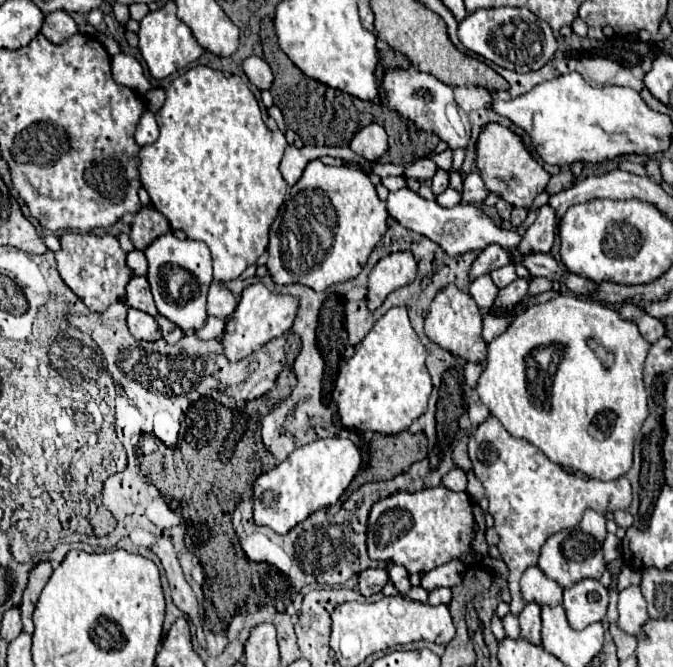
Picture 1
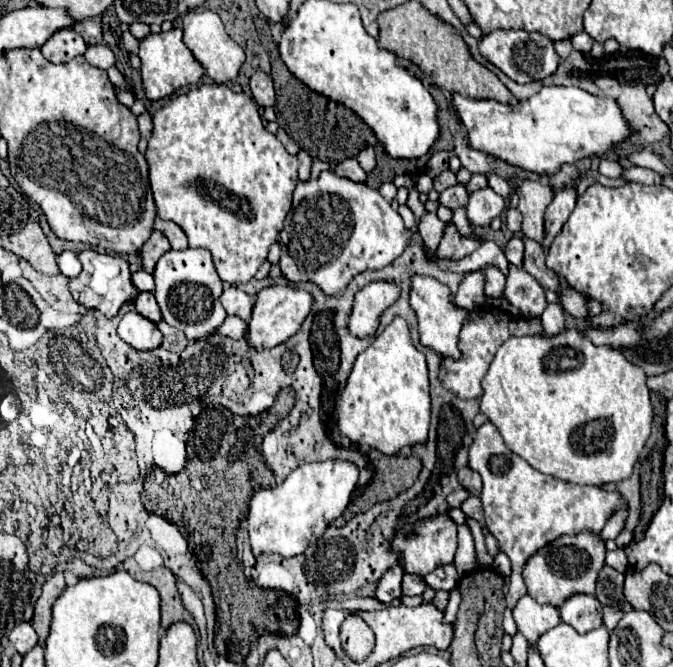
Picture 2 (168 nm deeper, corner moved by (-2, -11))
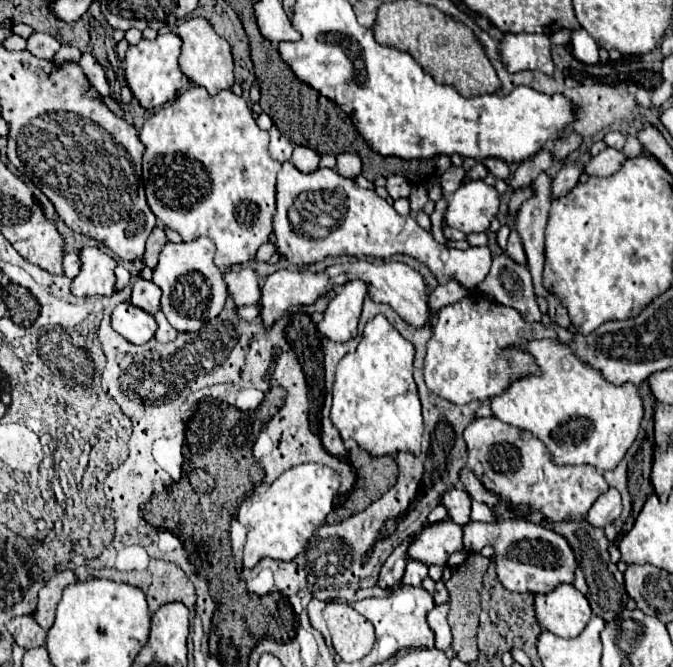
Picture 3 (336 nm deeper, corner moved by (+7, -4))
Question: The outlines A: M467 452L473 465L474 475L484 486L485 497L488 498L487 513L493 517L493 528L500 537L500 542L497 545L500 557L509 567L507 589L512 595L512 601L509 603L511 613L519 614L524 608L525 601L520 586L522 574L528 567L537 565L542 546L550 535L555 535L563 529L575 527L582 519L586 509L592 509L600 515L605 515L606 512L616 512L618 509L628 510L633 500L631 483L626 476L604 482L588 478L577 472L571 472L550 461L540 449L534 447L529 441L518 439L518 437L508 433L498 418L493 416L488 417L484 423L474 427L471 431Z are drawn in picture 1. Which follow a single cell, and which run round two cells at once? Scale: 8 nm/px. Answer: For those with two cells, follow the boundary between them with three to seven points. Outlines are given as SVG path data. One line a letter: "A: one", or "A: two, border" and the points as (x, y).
A: one

